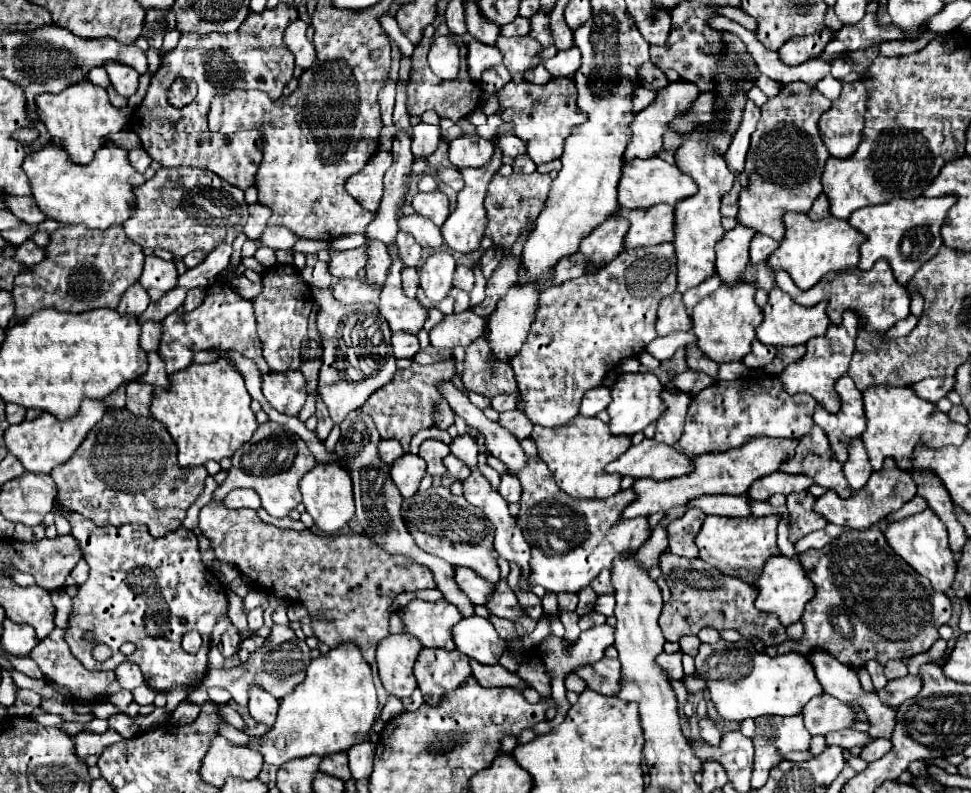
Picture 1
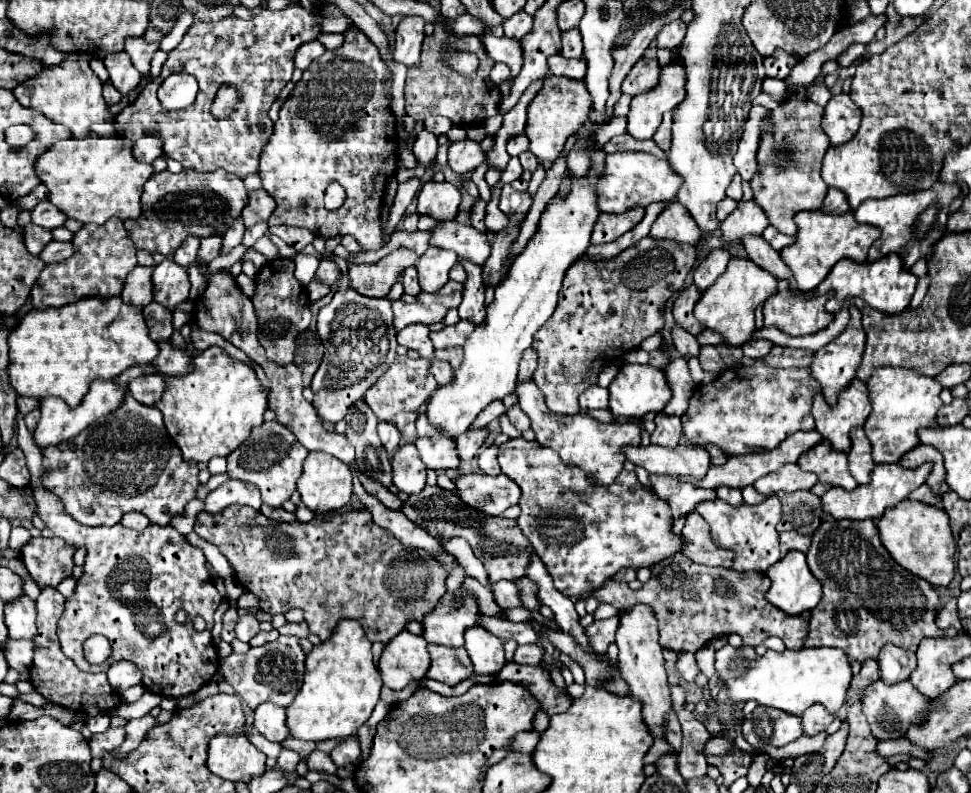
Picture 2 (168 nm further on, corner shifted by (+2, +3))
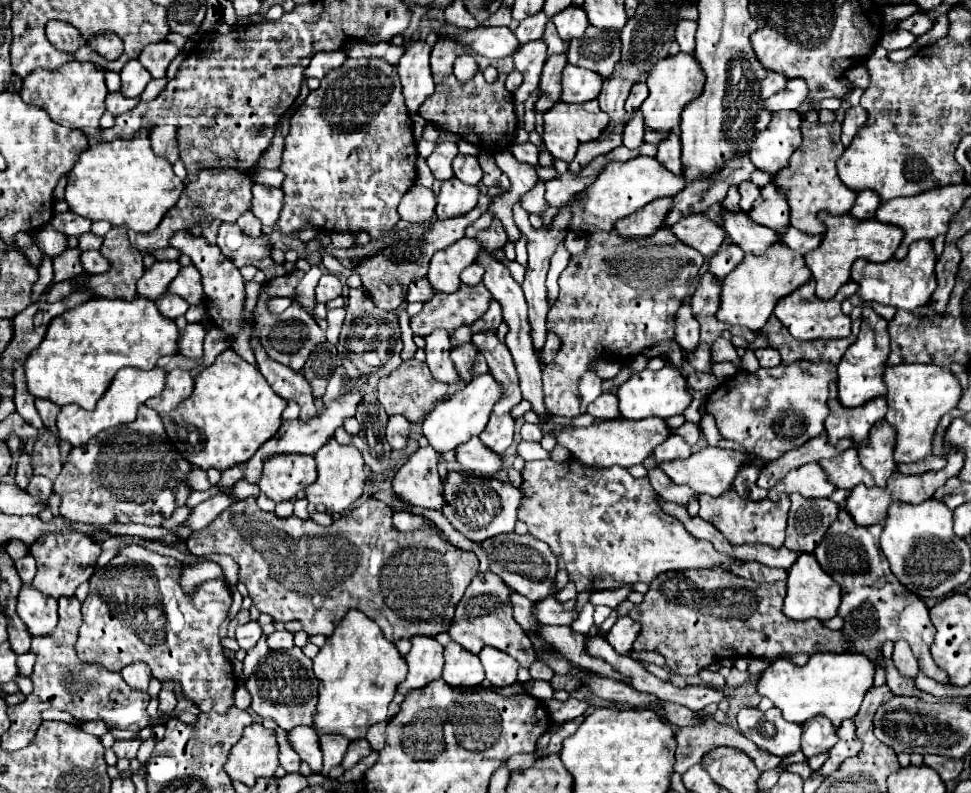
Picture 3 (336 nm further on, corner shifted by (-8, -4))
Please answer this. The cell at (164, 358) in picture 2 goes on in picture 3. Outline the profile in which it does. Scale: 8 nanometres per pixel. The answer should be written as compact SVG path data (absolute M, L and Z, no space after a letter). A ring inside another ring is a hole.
M201 323L187 325L179 339L179 353L187 359L201 359L203 357L203 337L207 329Z

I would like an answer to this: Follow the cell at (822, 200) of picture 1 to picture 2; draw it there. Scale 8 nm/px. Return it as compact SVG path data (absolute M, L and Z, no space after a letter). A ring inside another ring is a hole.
M829 188L827 196L823 200L823 208L821 210L825 214L845 214L845 212L849 212L849 204L845 202L845 196L841 194L841 190Z

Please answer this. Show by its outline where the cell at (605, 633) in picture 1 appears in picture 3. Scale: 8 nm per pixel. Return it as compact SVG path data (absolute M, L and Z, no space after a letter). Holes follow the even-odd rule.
M629 615L619 617L617 623L611 627L611 631L607 633L607 643L617 651L617 653L629 653L633 641L637 639L641 631L641 625L637 621L633 621Z

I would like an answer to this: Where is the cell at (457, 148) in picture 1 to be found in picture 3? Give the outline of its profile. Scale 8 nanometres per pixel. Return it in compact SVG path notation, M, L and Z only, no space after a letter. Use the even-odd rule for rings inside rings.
M461 153L453 161L453 173L455 173L455 177L459 181L469 183L469 185L479 185L481 177L483 177L483 171L479 167L477 157L473 157L473 155L461 155Z

